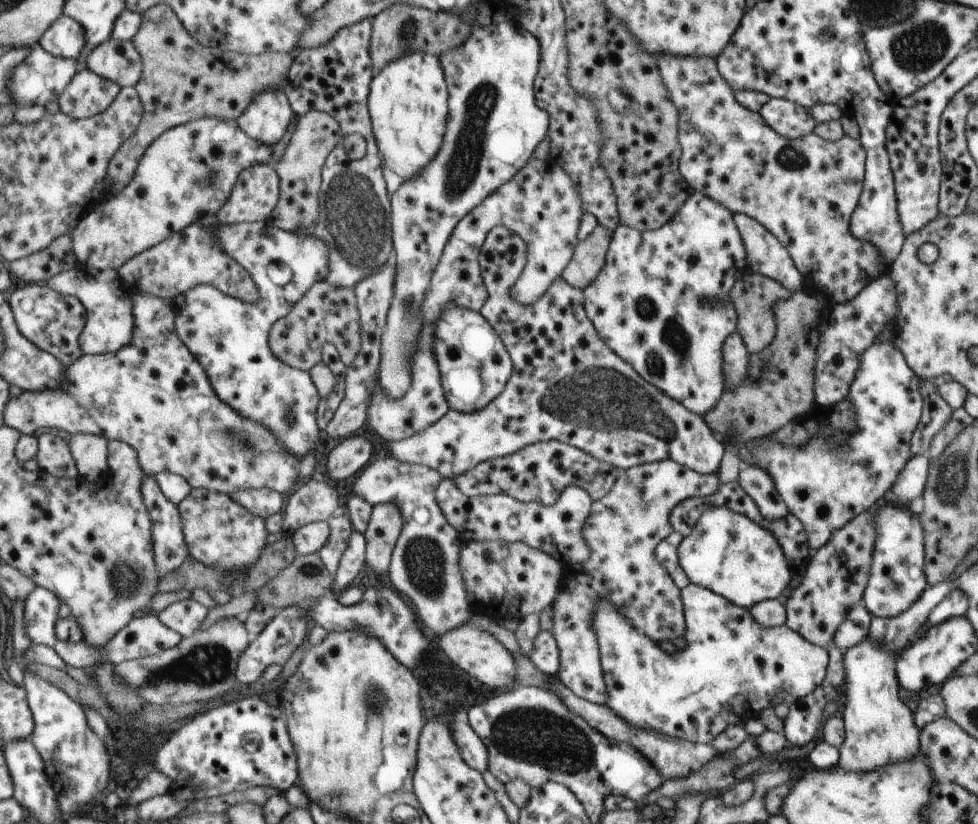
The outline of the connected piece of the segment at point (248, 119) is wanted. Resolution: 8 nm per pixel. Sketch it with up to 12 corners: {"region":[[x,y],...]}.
{"region":[[286,87],[262,92],[240,128],[276,146],[296,110]]}

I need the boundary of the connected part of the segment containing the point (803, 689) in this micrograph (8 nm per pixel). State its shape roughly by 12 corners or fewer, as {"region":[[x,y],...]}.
{"region":[[692,582],[686,648],[600,598],[605,706],[711,744],[806,698],[828,650]]}

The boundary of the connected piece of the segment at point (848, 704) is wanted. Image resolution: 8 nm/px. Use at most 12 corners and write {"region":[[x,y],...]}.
{"region":[[894,652],[844,653],[838,768],[914,760],[918,725],[898,696]]}

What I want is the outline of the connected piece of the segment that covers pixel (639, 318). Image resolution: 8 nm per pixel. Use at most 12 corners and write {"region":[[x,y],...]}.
{"region":[[703,192],[618,225],[584,289],[600,336],[706,417],[747,270]]}

